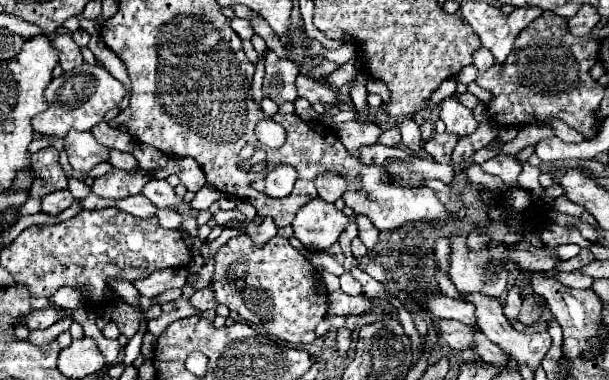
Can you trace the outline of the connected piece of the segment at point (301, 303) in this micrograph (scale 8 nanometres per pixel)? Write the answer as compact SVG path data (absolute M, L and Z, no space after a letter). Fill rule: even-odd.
M248 234L230 238L214 256L214 278L210 288L218 304L238 312L240 318L250 320L250 326L260 334L278 336L284 342L314 342L316 326L324 318L328 308L328 290L318 276L318 270L308 262L306 256L296 252L290 242L282 236L274 236L266 246L258 248L252 244Z

